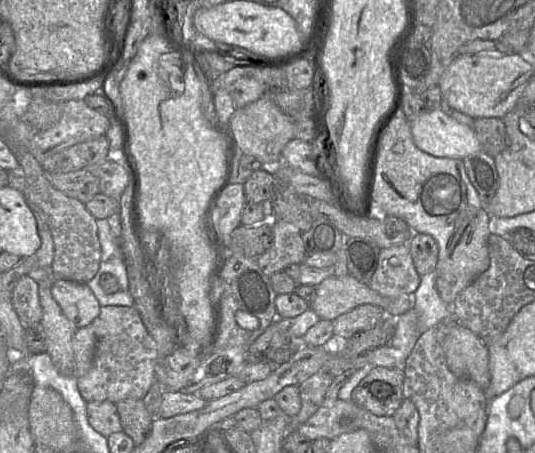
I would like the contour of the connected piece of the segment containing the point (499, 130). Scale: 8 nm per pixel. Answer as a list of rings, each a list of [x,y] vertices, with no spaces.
[[[476,118],[473,129],[482,149],[493,158],[508,145],[506,126],[501,118]]]

